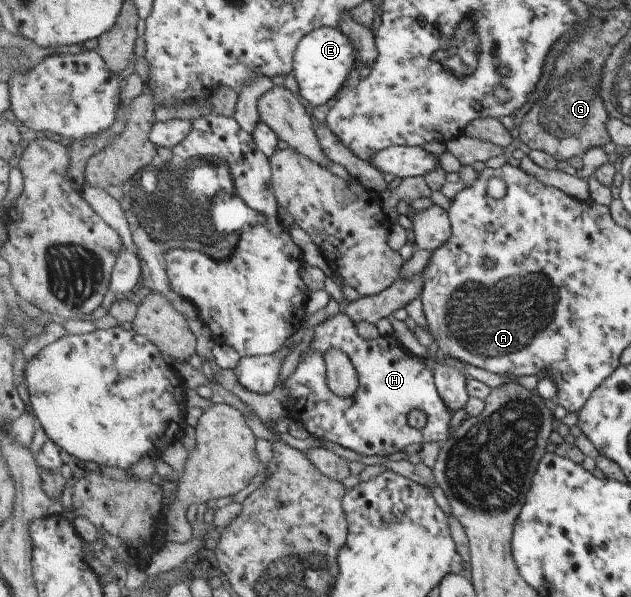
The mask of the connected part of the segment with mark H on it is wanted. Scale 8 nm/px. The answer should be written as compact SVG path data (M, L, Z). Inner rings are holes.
M344 311L338 312L335 316L330 316L328 320L314 328L314 337L309 347L300 356L295 371L286 379L286 386L292 392L292 398L296 398L296 404L287 408L288 418L303 424L303 427L313 436L320 439L326 439L331 443L336 443L343 448L350 449L362 456L378 455L388 456L402 452L408 444L426 444L436 443L442 445L444 441L450 440L452 431L448 430L450 420L454 412L448 408L444 398L435 384L435 372L428 369L424 360L416 354L412 354L404 349L399 342L390 336L381 336L374 342L364 340L356 324L344 314ZM330 350L342 350L346 352L360 376L360 388L354 396L341 398L336 396L328 387L327 382L327 363L325 362L326 352ZM417 409L426 414L426 426L422 430L417 430L408 424L408 414Z

